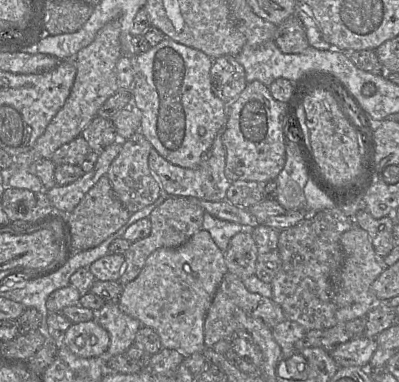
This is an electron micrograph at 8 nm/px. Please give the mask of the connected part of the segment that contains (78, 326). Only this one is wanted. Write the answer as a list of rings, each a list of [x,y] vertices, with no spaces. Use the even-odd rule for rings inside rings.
[[[95,319],[72,323],[60,342],[81,358],[105,357],[109,343],[108,332]]]

